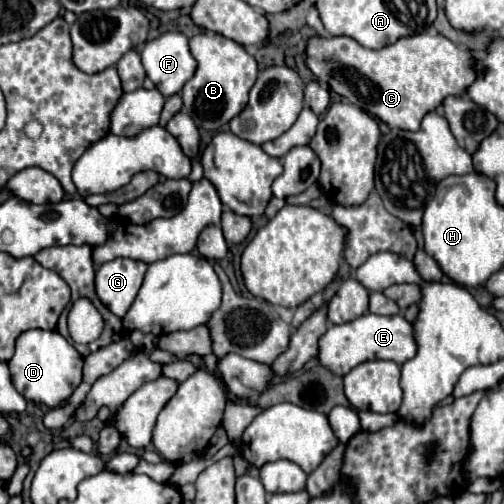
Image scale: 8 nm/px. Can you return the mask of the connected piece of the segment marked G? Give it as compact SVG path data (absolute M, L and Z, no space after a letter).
M116 258L102 264L96 270L96 294L100 302L116 316L124 316L132 306L142 278L146 274L146 264L130 258Z

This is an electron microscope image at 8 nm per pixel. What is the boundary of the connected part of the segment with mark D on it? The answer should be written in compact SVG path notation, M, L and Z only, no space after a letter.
M26 330L16 340L16 354L8 362L14 388L30 402L50 408L64 404L82 380L84 358L56 330Z

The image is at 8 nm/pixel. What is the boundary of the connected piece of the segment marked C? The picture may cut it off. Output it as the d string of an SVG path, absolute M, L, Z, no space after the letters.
M420 32L420 34L398 38L394 44L388 44L380 50L364 48L350 36L330 36L330 38L312 36L306 42L304 58L306 58L306 66L310 68L310 72L316 76L320 84L326 84L336 94L348 98L350 104L380 118L390 128L402 128L402 130L418 130L420 118L428 110L434 110L436 106L440 106L442 100L450 94L462 96L476 78L474 58L470 56L470 52L458 48L446 36L430 34L430 32Z

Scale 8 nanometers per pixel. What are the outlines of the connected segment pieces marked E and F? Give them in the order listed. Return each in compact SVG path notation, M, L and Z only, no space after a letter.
M362 314L356 320L344 322L344 324L332 324L318 340L318 360L320 364L334 372L334 374L348 374L354 366L366 360L394 360L404 364L416 354L416 342L412 334L412 324L402 318L402 314L396 316L376 316L376 314Z
M166 32L146 42L142 64L148 78L168 98L180 94L182 86L194 76L196 60L188 50L188 38L182 32Z

